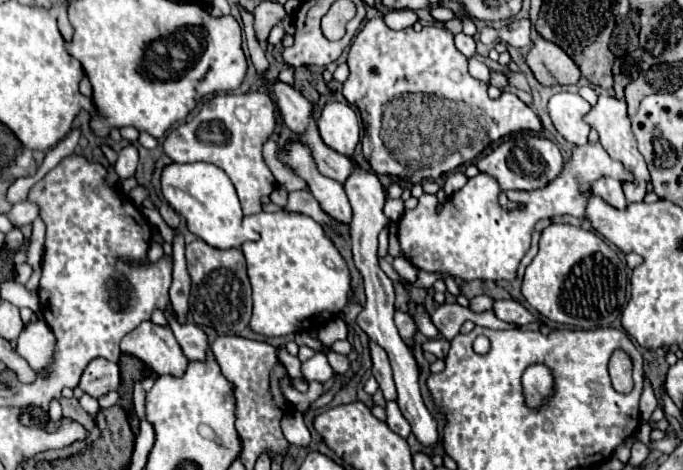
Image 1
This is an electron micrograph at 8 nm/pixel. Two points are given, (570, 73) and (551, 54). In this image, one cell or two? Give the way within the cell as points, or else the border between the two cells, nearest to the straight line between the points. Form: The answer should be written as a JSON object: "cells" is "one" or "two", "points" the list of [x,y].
{"cells":"one","points":[[558,63]]}

